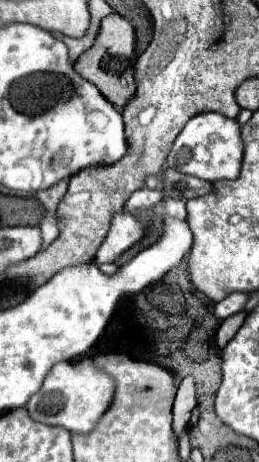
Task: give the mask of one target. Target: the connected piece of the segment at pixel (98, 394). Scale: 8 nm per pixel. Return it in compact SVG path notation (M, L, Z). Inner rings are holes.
M89 357L75 363L71 361L57 363L47 373L39 393L35 393L29 399L27 411L31 419L39 423L59 425L69 429L71 433L89 433L95 427L95 423L101 419L101 415L107 411L113 391L115 391L115 381L107 373L95 369Z

